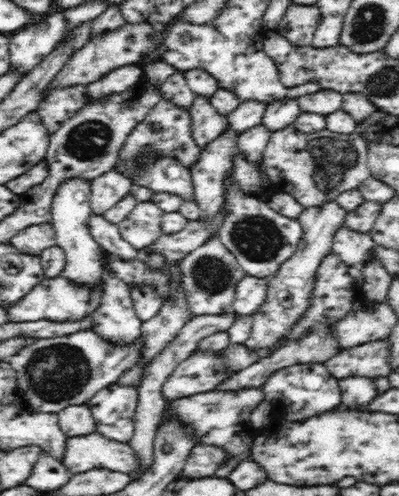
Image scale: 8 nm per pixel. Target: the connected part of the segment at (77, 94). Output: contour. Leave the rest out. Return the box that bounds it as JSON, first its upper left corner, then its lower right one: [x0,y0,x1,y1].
[36,85,88,135]

